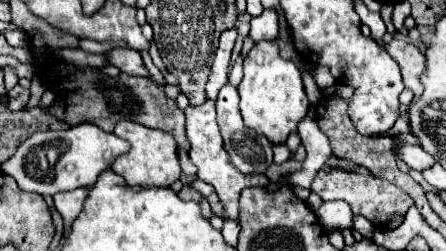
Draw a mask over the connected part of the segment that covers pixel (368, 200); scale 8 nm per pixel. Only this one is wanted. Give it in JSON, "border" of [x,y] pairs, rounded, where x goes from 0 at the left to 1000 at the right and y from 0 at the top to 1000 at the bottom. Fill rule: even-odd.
{"border":[[[724,661],[715,677],[697,757],[711,765],[724,797],[774,797],[796,861],[818,861],[845,908],[868,908],[881,861],[908,861],[913,837],[926,821],[922,781],[899,765],[899,749],[890,749],[872,717],[854,717],[841,701],[809,701],[796,685],[774,685],[738,661]]]}

